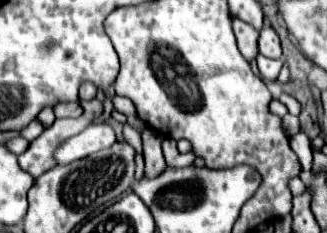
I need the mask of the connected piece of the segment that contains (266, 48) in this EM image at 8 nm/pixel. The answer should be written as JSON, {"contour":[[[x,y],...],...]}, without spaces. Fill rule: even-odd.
{"contour":[[[266,26],[260,32],[260,40],[258,40],[258,50],[260,54],[264,54],[266,58],[280,58],[282,56],[282,48],[280,48],[280,38],[276,34],[274,28]]]}

